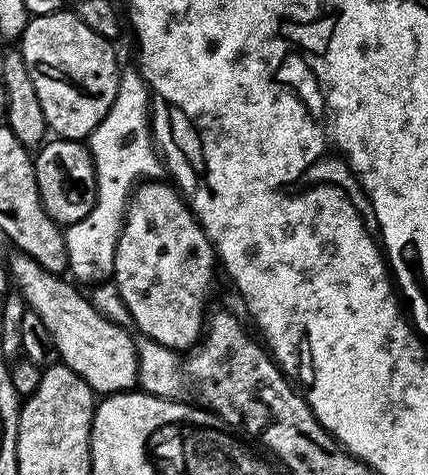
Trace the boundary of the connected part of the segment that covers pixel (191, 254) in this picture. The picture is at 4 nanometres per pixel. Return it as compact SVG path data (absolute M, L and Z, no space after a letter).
M148 179L136 186L128 203L128 213L124 216L124 226L114 255L112 277L124 300L127 316L132 316L133 323L141 329L139 332L143 336L165 345L167 349L188 351L201 340L206 328L204 304L208 301L216 269L218 273L218 258L215 245L204 228L197 223L196 216L181 197L180 190L175 184L163 185L162 182L160 179Z

